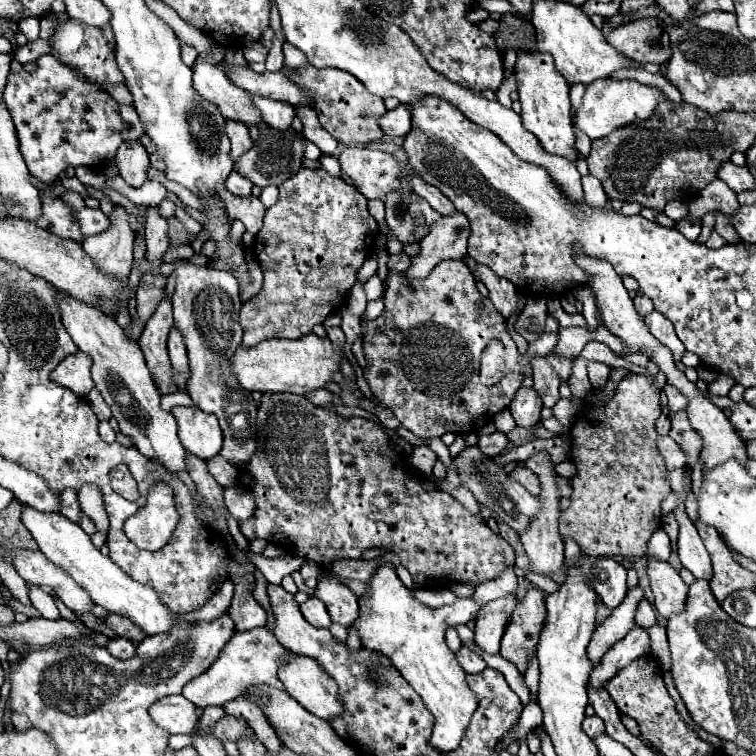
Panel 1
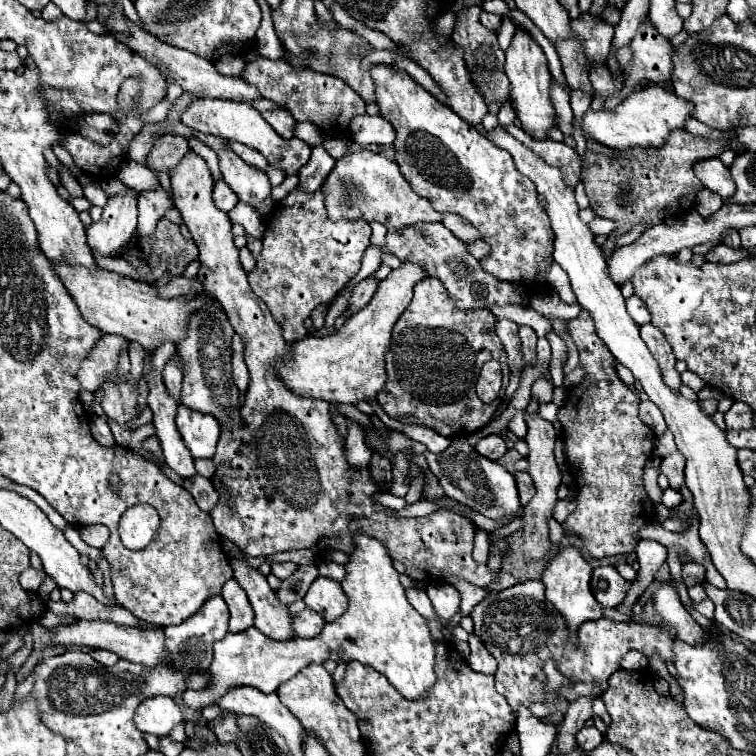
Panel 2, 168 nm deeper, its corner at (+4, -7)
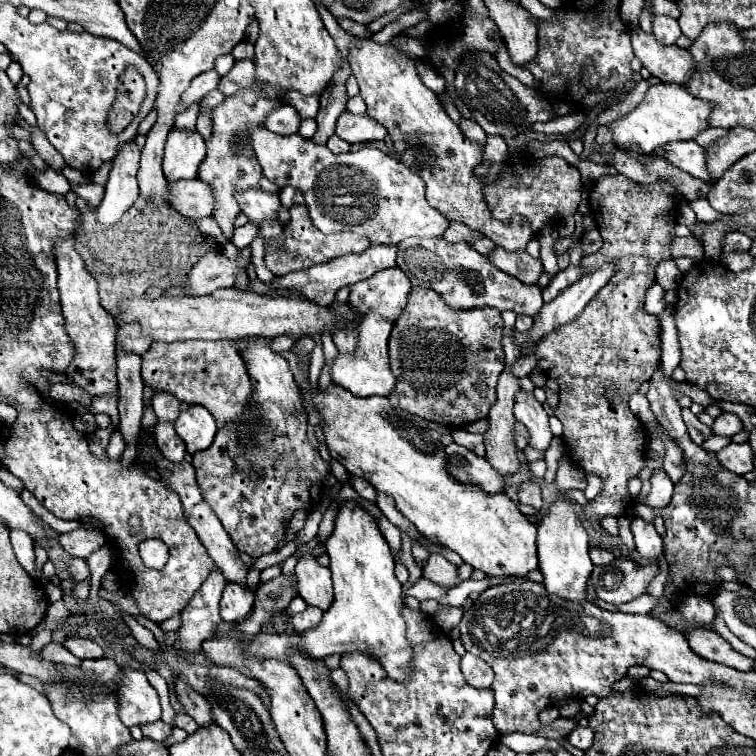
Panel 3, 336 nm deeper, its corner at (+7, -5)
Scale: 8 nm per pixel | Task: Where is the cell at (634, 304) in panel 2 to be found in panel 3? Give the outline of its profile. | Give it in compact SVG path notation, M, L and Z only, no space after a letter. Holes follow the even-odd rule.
M655 283L649 291L647 291L647 297L645 297L645 307L647 307L647 313L653 313L653 315L659 315L663 309L665 309L665 289Z

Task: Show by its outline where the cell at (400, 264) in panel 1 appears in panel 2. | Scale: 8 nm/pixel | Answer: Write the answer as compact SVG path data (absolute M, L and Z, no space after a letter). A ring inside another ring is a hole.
M368 277L368 279L360 281L360 283L354 287L354 291L352 291L350 309L348 309L344 315L352 315L352 313L360 311L362 307L366 307L366 305L370 303L372 295L374 295L374 293L376 293L376 289L378 289L378 283L380 283L380 281L378 281L376 277Z

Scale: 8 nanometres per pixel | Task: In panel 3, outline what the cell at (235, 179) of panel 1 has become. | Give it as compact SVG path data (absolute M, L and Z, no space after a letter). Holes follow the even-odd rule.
M199 179L173 181L169 183L169 203L171 207L189 219L203 219L213 213L213 193L211 187L203 185Z

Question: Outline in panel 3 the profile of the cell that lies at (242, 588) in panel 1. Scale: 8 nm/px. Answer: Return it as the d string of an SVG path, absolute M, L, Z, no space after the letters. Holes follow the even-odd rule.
M227 583L219 603L221 619L229 623L243 621L251 613L253 601L255 601L253 589L245 589L243 585L237 585L237 583Z

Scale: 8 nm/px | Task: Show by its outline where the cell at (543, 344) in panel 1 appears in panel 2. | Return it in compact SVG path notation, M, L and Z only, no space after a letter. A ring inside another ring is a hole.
M426 277L418 283L414 287L412 303L392 329L392 343L386 351L388 381L376 395L376 401L386 415L392 419L414 417L418 425L448 439L468 437L486 427L494 417L500 399L486 405L476 395L474 383L480 365L486 359L496 359L502 363L502 371L506 371L508 379L508 363L504 359L506 349L494 333L494 323L496 317L488 309L458 309L438 277Z

